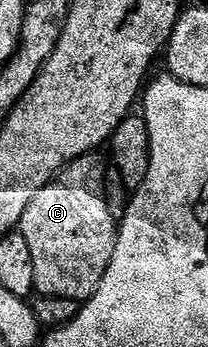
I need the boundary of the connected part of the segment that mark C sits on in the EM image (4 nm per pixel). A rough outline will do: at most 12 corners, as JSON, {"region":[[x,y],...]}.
{"region":[[84,154],[18,232],[37,295],[83,304],[114,260],[106,162]]}

